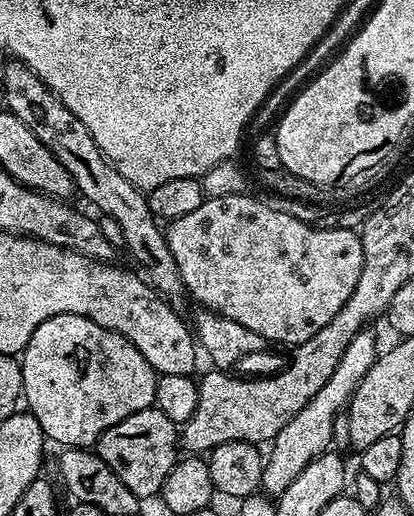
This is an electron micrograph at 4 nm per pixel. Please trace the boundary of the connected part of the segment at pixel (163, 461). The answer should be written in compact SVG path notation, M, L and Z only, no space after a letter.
M149 408L142 412L134 412L134 416L126 416L114 428L106 428L100 434L100 439L94 444L94 453L105 462L141 500L155 499L160 493L162 484L168 473L178 460L178 426L158 409Z

